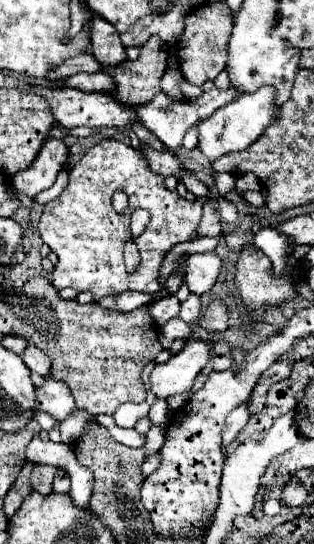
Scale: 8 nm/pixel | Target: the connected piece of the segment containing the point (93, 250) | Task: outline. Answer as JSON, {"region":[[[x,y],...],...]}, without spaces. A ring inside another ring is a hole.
{"region":[[[101,140],[97,146],[89,148],[87,156],[69,170],[69,186],[61,196],[43,206],[39,220],[41,240],[59,256],[53,270],[53,286],[91,292],[95,302],[105,296],[121,296],[123,292],[159,292],[159,266],[163,256],[175,244],[197,238],[195,228],[203,208],[199,200],[187,200],[167,190],[163,182],[165,178],[149,168],[147,158],[125,142]],[[117,190],[123,190],[129,198],[129,206],[123,214],[117,214],[111,206],[111,198]],[[139,208],[151,214],[151,222],[133,238],[129,224],[133,210]],[[127,240],[135,240],[141,254],[139,268],[131,273],[123,264],[123,246]]]}

